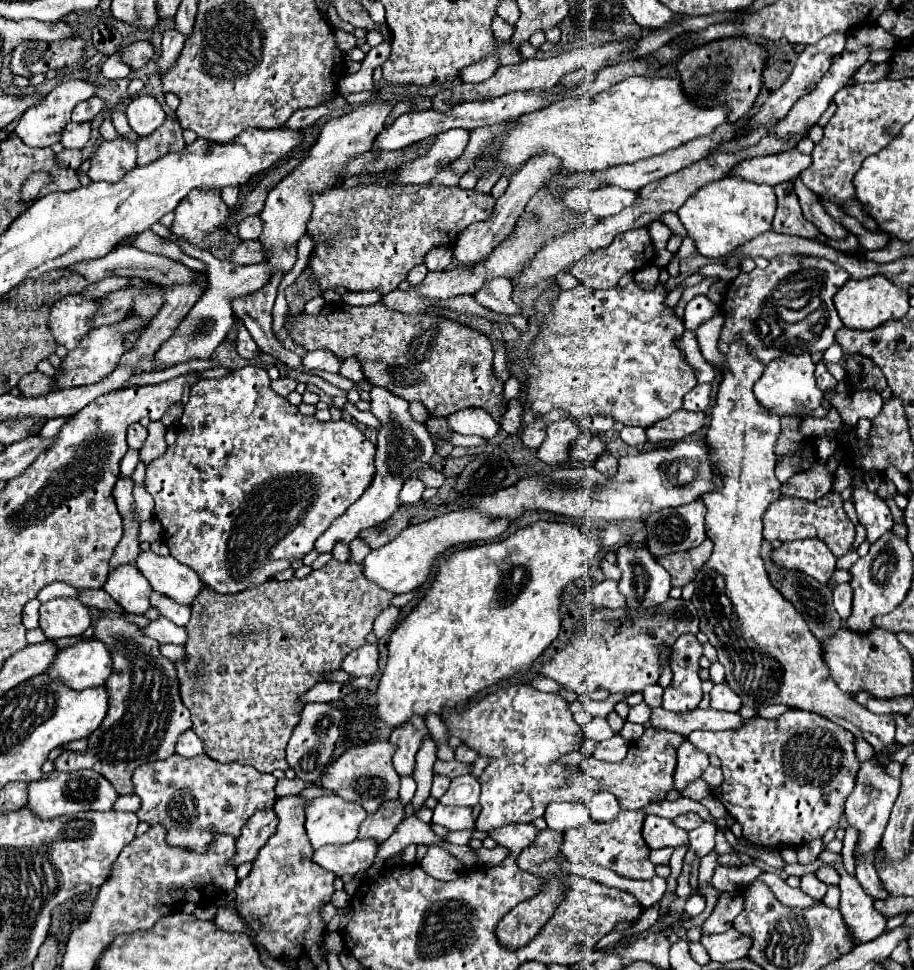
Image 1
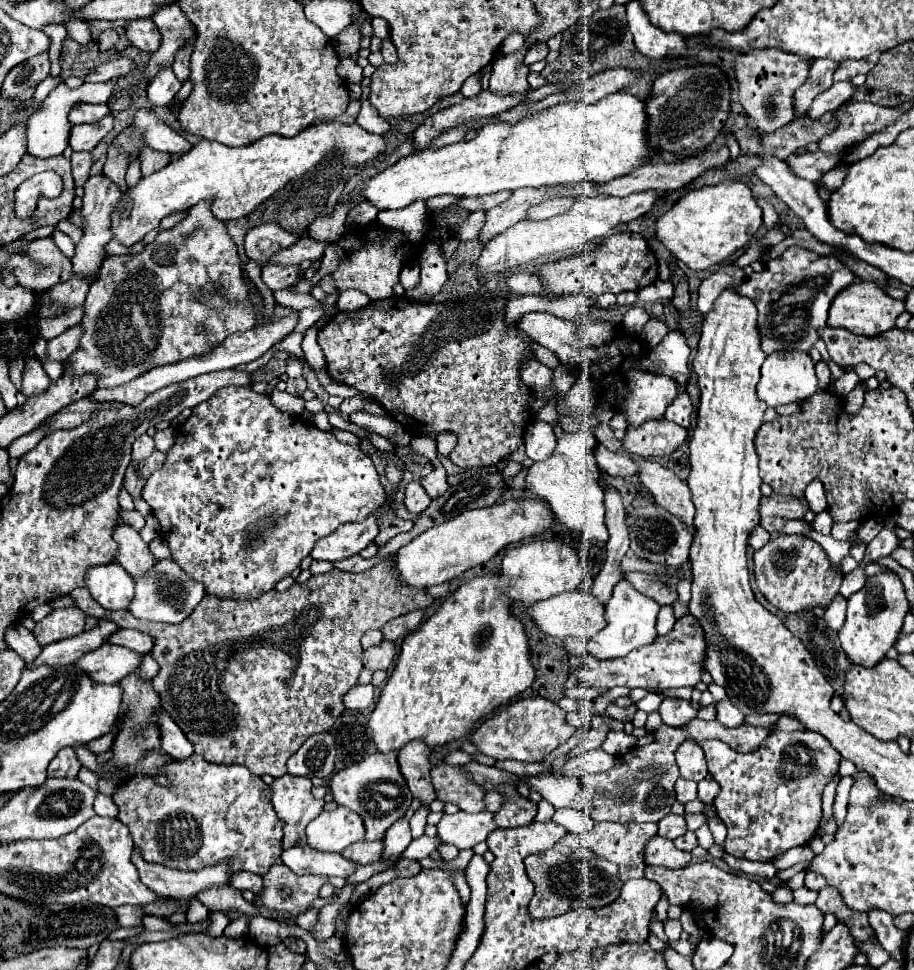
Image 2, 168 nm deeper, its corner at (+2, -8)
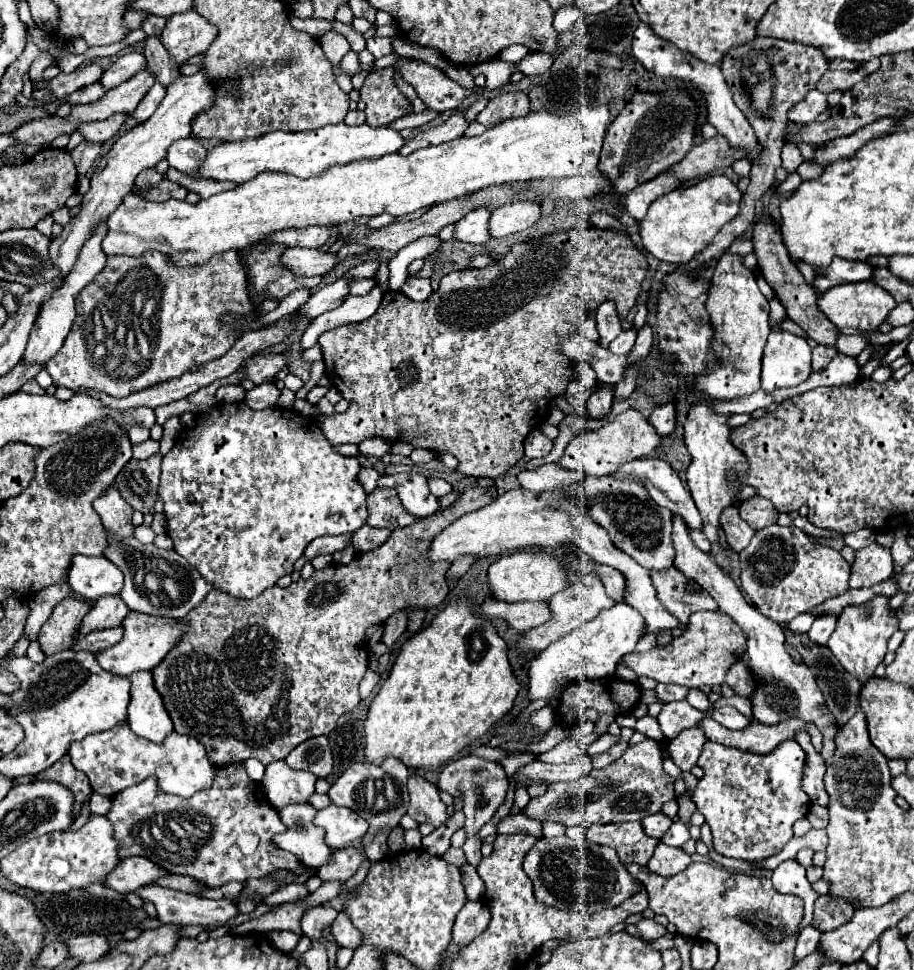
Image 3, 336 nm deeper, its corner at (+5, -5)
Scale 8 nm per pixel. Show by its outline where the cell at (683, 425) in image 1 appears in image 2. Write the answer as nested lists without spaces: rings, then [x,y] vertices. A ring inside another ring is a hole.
[[[650,420],[644,422],[640,428],[628,428],[622,444],[626,450],[644,458],[658,458],[668,456],[676,448],[680,448],[686,436],[688,430],[672,424],[670,420]]]

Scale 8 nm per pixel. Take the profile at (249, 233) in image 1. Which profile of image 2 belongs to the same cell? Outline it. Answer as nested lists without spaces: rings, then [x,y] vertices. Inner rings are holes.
[[[260,224],[248,230],[244,238],[244,248],[248,258],[252,258],[256,264],[262,264],[268,256],[294,244],[296,240],[298,236],[292,236],[290,232],[282,230],[278,224]]]

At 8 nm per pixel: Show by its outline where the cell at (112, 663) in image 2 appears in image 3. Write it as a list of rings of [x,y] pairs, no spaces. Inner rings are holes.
[[[129,611],[129,613],[131,613],[131,617],[123,619],[125,633],[123,633],[121,643],[95,655],[103,669],[107,669],[115,675],[123,675],[123,677],[129,677],[135,671],[155,669],[165,659],[165,655],[173,649],[173,645],[185,635],[185,621],[183,619],[153,617],[153,615],[145,615],[145,613],[137,613],[137,611]]]

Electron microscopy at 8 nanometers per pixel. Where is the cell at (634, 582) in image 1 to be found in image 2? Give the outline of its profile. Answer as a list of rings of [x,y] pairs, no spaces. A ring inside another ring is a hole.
[[[620,578],[620,584],[616,584],[612,598],[606,604],[606,626],[584,646],[584,642],[576,642],[576,640],[566,640],[564,648],[568,654],[592,654],[596,658],[616,658],[616,656],[626,656],[630,650],[640,648],[644,644],[650,644],[656,638],[656,616],[660,612],[660,604],[656,604],[656,600],[644,596],[642,592],[636,592],[636,588],[632,588],[632,584],[628,584],[628,580]]]

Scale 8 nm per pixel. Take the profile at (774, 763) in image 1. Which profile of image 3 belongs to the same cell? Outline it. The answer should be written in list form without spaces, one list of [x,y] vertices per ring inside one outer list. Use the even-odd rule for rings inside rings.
[[[795,739],[783,741],[769,755],[755,755],[749,751],[719,745],[715,741],[707,741],[697,765],[705,769],[705,777],[693,789],[691,799],[697,811],[703,813],[707,825],[711,827],[713,847],[719,855],[743,861],[763,861],[783,849],[783,845],[793,837],[793,823],[797,819],[803,819],[809,811],[809,797],[801,789],[805,751],[799,747]]]

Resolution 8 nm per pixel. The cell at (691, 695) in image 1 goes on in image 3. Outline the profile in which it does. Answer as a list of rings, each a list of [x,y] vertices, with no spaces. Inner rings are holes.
[[[673,701],[673,703],[663,705],[657,721],[659,721],[659,727],[661,727],[665,739],[673,739],[683,729],[699,725],[699,721],[703,721],[705,717],[707,717],[707,713],[691,707],[687,701]]]

